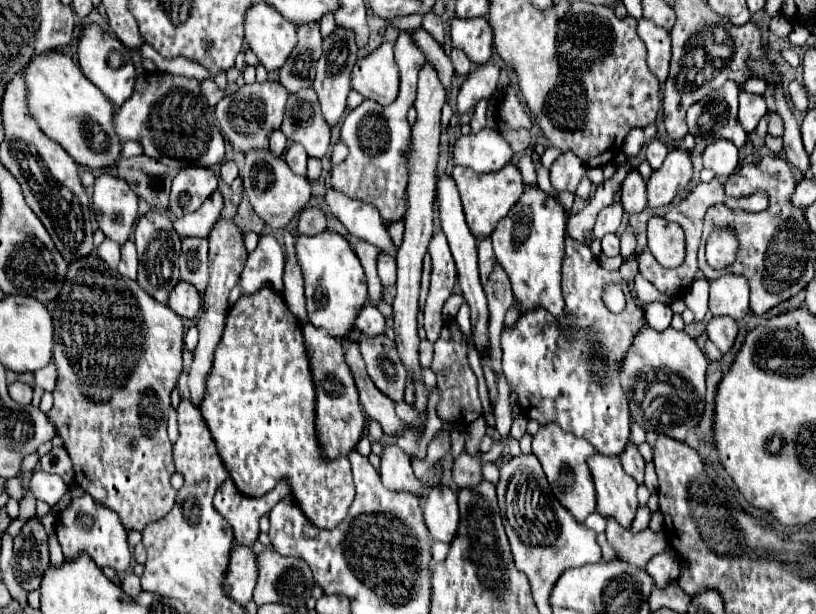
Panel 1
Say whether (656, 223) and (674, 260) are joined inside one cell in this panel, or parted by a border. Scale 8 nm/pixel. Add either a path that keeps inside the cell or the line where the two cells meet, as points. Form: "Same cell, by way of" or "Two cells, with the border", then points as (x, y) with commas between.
Same cell, by way of (660, 245)

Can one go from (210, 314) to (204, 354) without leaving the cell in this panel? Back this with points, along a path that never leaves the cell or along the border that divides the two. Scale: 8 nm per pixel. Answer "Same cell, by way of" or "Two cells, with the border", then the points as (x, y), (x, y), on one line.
Same cell, by way of (209, 334)

